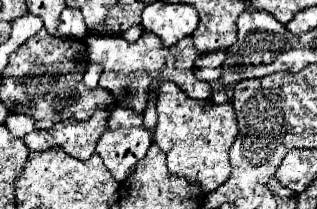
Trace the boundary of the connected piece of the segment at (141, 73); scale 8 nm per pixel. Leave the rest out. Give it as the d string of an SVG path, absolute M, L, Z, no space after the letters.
M144 32L136 42L128 42L122 36L114 38L114 36L94 36L94 34L90 34L86 38L86 46L88 46L88 60L90 62L98 62L98 64L104 66L104 72L100 76L100 86L108 88L112 92L112 96L116 98L116 104L132 104L132 108L136 108L136 112L144 110L150 86L154 82L158 82L160 76L162 76L162 80L170 80L170 82L178 84L192 98L210 98L212 96L212 86L208 82L196 78L196 66L194 66L194 62L196 62L196 58L200 54L194 48L192 36L186 36L184 40L180 40L174 46L162 46L162 40L156 34L152 34L152 32Z

